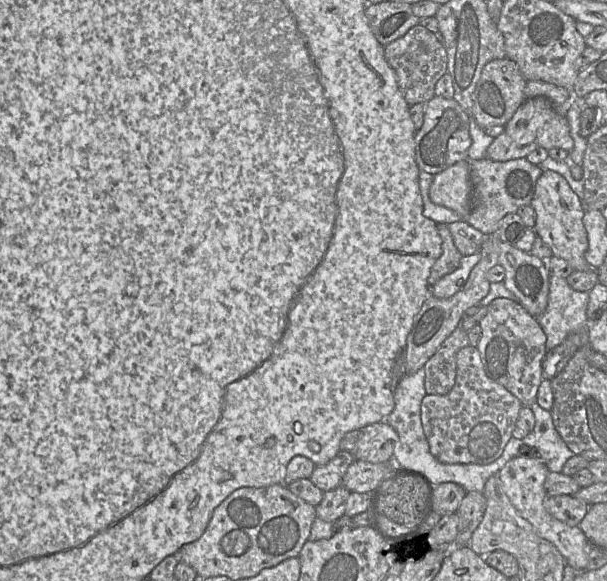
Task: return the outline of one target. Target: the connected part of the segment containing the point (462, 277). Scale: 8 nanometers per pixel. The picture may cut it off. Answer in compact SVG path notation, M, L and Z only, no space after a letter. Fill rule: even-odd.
M480 252L462 256L459 266L450 274L442 277L430 288L430 294L439 299L447 299L456 294L467 282L474 266L480 260Z

